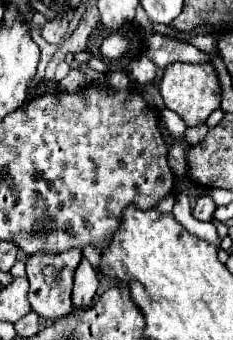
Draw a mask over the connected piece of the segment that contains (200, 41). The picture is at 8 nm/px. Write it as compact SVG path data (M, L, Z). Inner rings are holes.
M197 34L190 38L190 44L205 52L217 52L217 41L214 35Z

